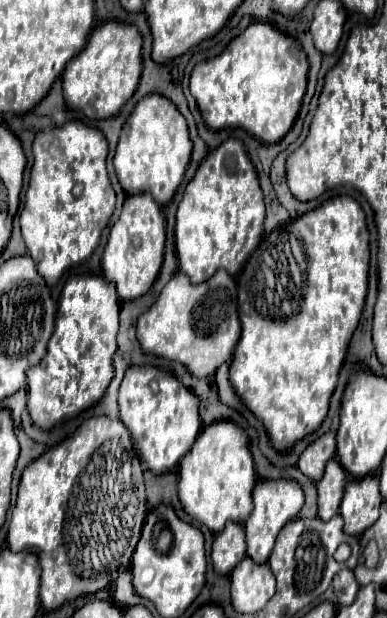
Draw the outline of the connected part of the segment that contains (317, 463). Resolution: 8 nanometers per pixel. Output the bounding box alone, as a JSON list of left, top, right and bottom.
[298,430,336,482]

